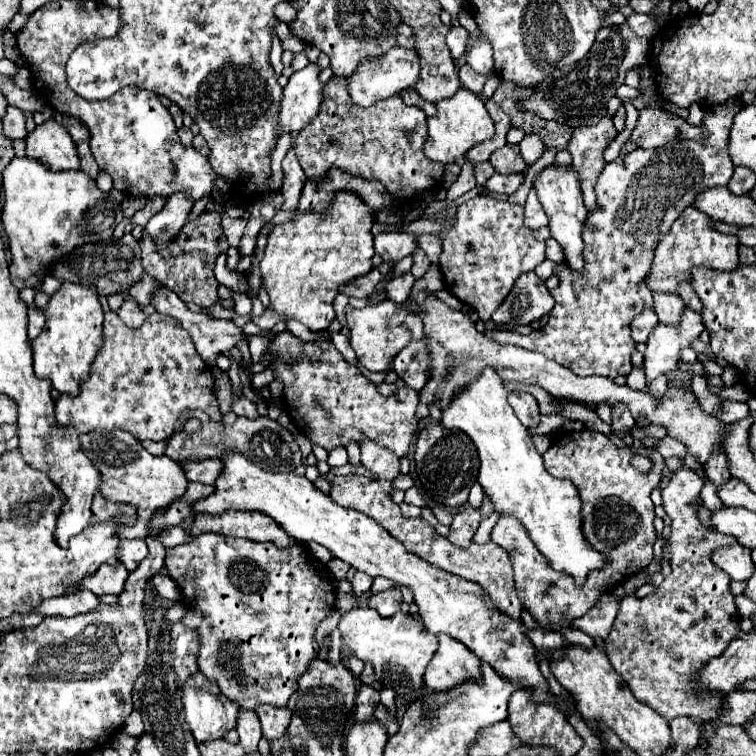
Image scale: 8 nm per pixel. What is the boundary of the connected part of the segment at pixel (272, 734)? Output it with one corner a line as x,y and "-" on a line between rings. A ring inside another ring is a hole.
259,705
255,709
261,725
263,725
263,735
269,739
269,743
277,741
279,737
285,735
287,725
291,721
291,709
289,707
275,707
275,705

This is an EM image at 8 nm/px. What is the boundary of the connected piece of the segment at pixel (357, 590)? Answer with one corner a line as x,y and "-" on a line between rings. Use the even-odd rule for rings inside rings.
355,573
355,579
351,581
353,583
353,593
355,595
363,595
371,589
371,583
373,583
373,577
367,577
365,573

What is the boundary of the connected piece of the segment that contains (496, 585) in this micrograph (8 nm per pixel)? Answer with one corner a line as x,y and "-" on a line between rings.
363,441
361,445
361,463
371,469
377,475
377,481
361,477
361,475
349,475
349,477
333,477
333,491
331,497
335,503
343,507
351,507
359,513
365,513
367,517
375,519
379,525
383,525
395,539
399,539
407,549
411,549
415,555
423,557
427,563
445,569
453,575
459,575
463,579
475,581
483,587
487,597
507,613
509,617
519,619
521,615
521,601
517,597
517,589
513,585
513,569
511,569
511,559
507,557
505,549
499,549
493,541
487,545
475,545
471,543
467,549
459,549
455,545
449,545
449,541
441,535
435,533
435,529
421,517
407,519
401,515
399,505
395,505
389,497
389,491
393,489
393,479
399,475
399,457
391,449
383,449
379,445
371,445
371,441

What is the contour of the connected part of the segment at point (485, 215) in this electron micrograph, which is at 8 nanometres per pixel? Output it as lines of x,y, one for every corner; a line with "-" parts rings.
481,195
481,197
475,197
467,203
463,203
457,209
457,221
443,239
443,253
439,259
439,267
443,273
445,285
449,283
447,289
451,289
451,293
457,299
471,305
477,311
479,319
491,321
491,315
503,303
503,299
509,295
515,279
521,273
533,271
543,261
545,261
545,243
537,241
533,237
533,231
523,225
523,207
513,205
509,201
499,201
499,199

